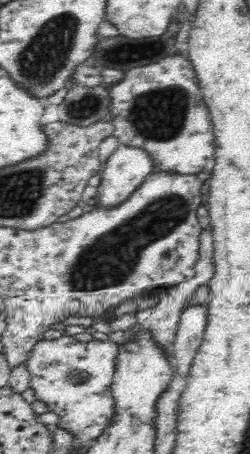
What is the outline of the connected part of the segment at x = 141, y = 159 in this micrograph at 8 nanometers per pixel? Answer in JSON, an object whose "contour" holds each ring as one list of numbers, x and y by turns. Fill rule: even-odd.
{"contour":[[119,144,99,172,101,182,97,187,97,206,112,208,122,204,154,171,151,157,142,148]]}

